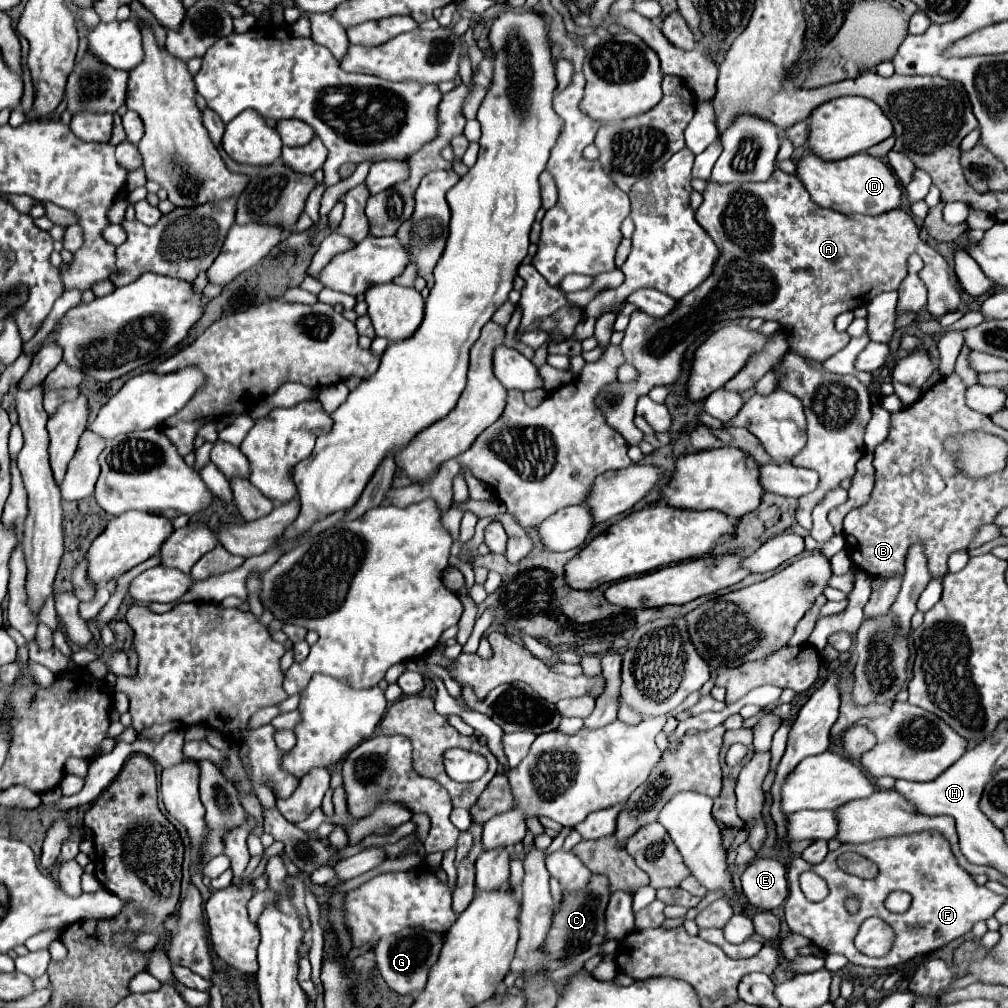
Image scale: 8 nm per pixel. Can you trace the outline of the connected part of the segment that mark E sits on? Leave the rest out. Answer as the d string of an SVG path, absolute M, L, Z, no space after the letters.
M756 858L742 874L742 892L760 910L778 908L788 896L784 864L772 858Z

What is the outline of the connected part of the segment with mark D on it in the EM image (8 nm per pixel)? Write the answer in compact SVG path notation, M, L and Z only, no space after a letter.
M866 152L844 158L840 162L824 162L818 156L808 154L798 160L796 176L804 182L806 190L818 206L830 208L840 214L878 216L900 208L902 204L902 186L894 176L892 168L884 160L874 158Z

